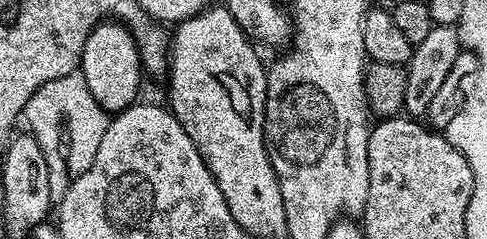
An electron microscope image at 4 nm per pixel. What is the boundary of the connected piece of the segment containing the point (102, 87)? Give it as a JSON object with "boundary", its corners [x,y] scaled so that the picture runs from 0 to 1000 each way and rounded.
{"boundary":[[[218,84],[201,100],[187,151],[179,151],[179,184],[170,192],[162,305],[179,368],[187,368],[187,402],[195,402],[199,431],[226,481],[275,439],[285,410],[281,389],[290,377],[294,297],[281,172],[271,134],[238,84]]]}

